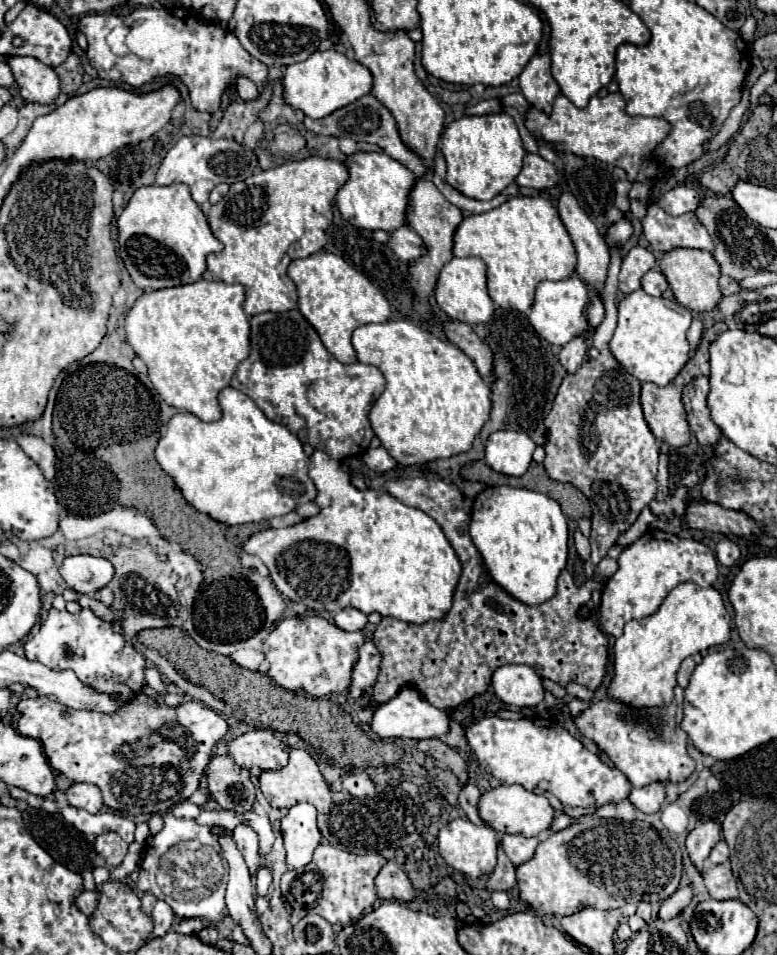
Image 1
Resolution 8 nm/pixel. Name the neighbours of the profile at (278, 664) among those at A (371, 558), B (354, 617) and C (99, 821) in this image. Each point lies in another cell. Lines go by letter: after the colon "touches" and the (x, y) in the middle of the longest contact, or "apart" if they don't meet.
A: touches (315, 612)
B: touches (342, 628)
C: apart

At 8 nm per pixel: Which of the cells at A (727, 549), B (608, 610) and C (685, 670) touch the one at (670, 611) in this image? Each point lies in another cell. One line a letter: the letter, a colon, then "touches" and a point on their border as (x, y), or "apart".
A: apart
B: touches (664, 600)
C: touches (678, 668)

